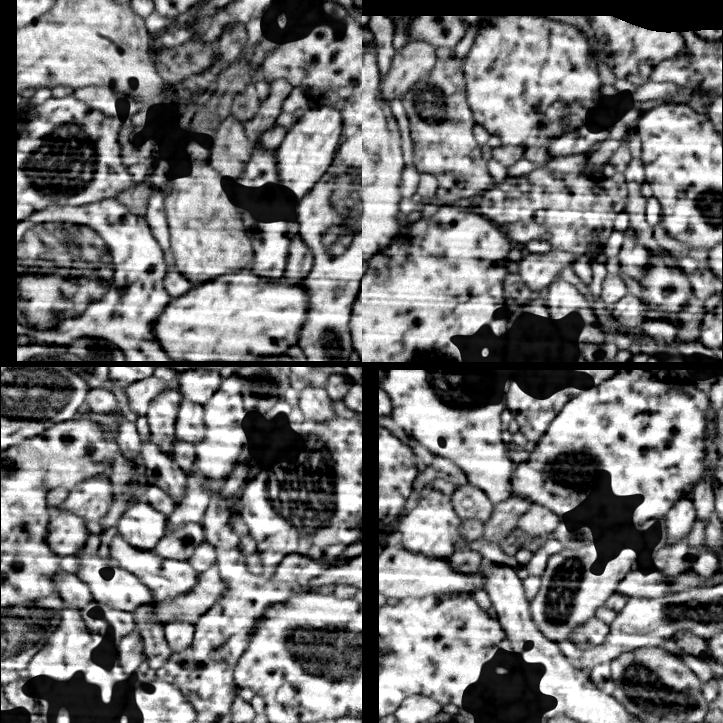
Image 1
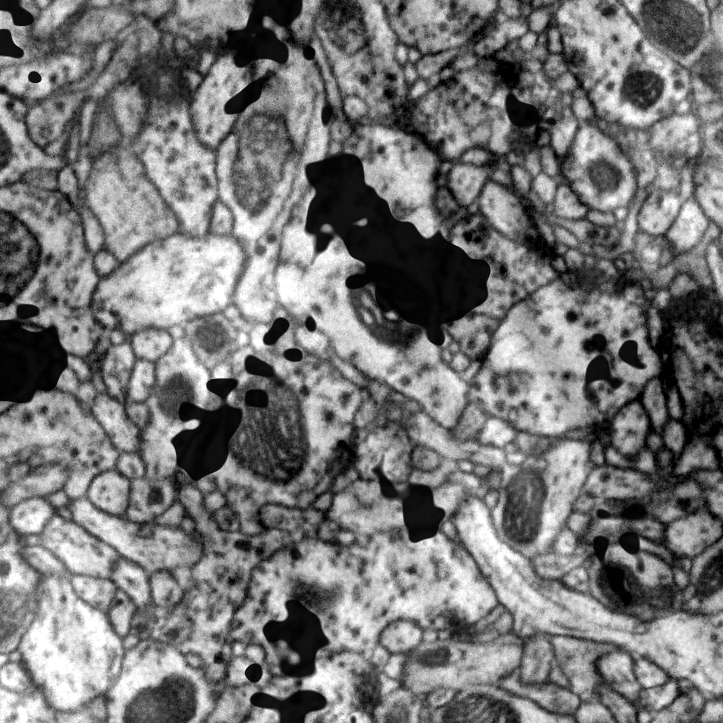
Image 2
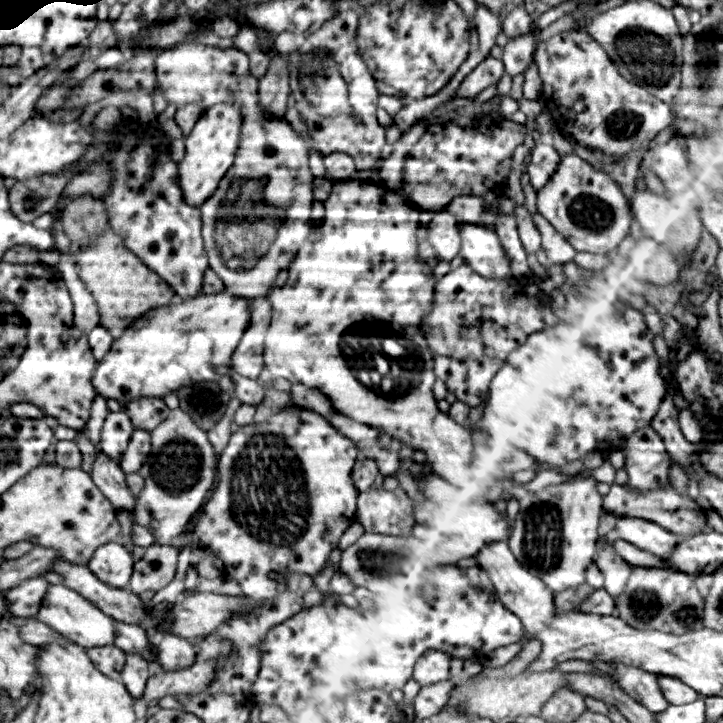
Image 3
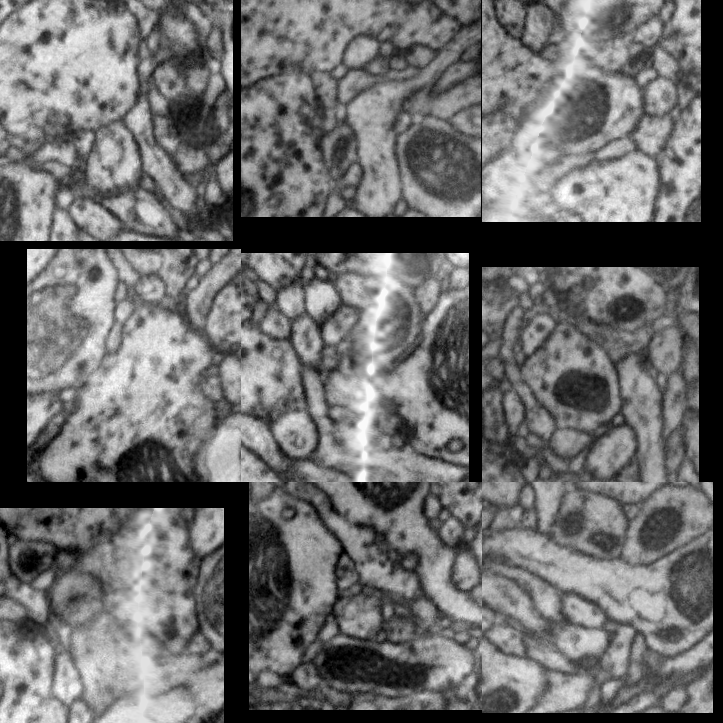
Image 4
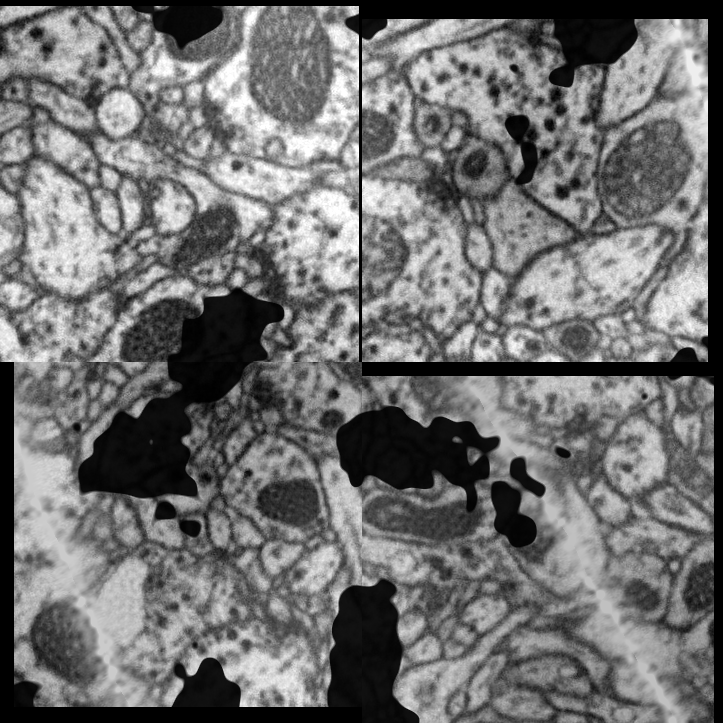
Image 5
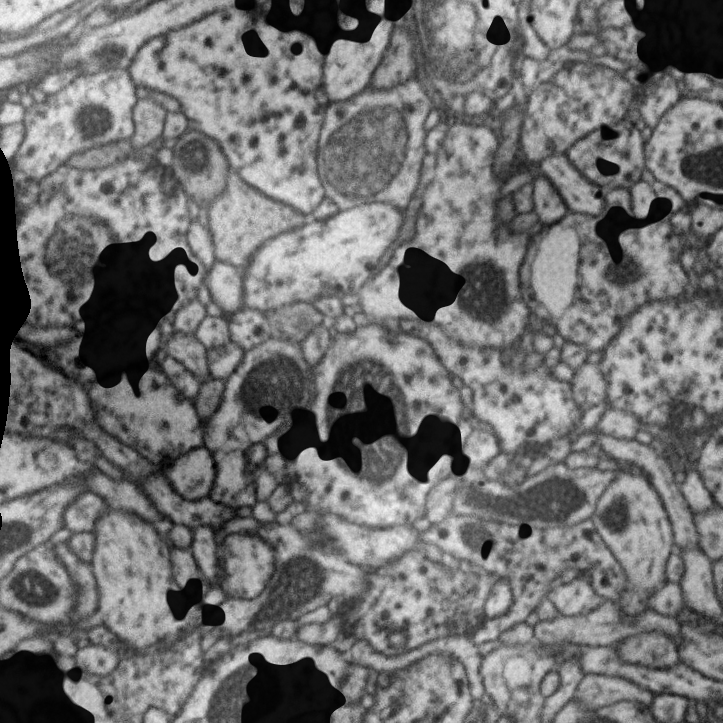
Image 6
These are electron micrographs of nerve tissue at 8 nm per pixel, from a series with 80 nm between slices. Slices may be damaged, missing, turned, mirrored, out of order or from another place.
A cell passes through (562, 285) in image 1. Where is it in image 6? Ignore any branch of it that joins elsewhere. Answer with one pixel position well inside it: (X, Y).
(580, 196)

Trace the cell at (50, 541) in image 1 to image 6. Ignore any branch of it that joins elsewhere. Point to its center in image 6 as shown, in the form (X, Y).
(83, 517)

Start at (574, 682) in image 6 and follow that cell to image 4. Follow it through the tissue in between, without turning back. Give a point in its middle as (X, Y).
(676, 601)

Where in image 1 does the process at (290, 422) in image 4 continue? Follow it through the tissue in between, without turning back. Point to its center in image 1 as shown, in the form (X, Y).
(143, 526)

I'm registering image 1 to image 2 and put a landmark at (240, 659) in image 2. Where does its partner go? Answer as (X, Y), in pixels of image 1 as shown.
(243, 707)

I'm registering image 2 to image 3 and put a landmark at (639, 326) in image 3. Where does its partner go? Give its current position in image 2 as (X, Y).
(634, 306)

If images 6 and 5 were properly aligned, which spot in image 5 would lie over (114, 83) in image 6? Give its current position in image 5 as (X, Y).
(396, 93)

